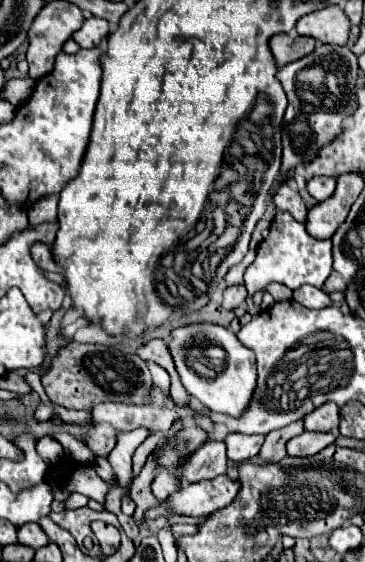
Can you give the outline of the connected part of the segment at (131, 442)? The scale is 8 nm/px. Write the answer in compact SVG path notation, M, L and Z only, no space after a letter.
M130 431L130 435L122 435L118 439L114 451L108 455L108 461L118 475L118 485L128 485L132 475L132 453L146 439L146 431Z

